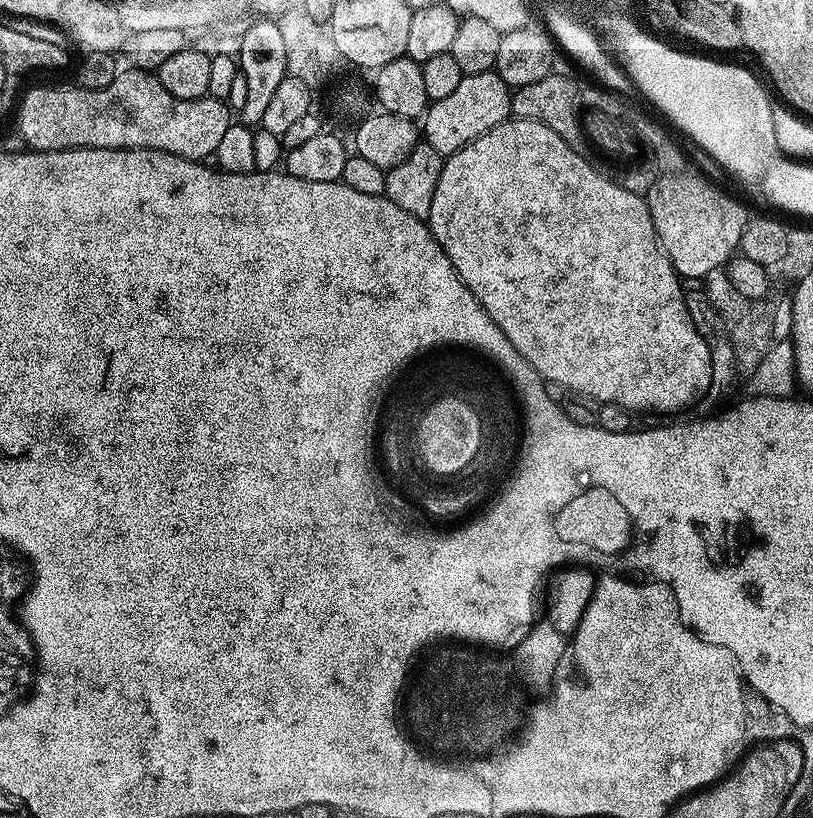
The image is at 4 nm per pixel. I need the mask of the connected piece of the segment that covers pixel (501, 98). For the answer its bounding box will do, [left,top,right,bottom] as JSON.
[422,71,512,158]

